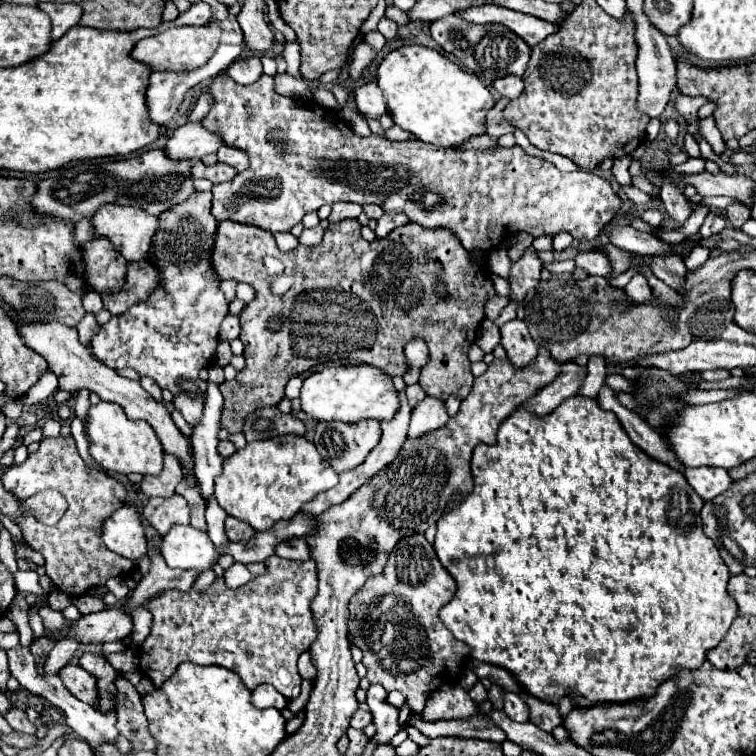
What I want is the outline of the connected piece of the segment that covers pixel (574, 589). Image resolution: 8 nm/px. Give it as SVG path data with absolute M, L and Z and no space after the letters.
M567 398L565 404L543 418L535 414L529 416L524 408L515 409L500 425L495 444L475 446L471 472L475 480L473 492L461 504L455 504L455 508L449 514L443 514L443 518L437 522L437 536L433 546L441 564L457 582L457 592L453 600L441 608L439 618L457 640L471 648L471 658L505 668L527 694L551 704L557 704L561 698L569 698L577 708L595 706L601 702L625 704L631 700L651 698L655 696L659 684L679 672L677 668L697 670L707 660L707 652L715 648L727 634L731 622L737 616L737 604L727 592L727 582L731 578L729 568L701 526L699 510L703 500L687 484L683 472L673 470L667 464L661 464L659 460L653 460L641 452L641 448L629 440L617 416L613 416L613 412L601 410L595 398Z

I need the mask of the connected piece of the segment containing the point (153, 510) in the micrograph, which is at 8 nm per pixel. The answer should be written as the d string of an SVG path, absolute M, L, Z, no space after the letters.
M179 494L169 498L149 498L143 516L163 536L173 524L189 524L189 506Z

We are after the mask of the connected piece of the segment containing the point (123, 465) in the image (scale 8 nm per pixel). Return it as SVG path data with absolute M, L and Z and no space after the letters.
M99 402L91 406L85 418L85 436L91 458L107 472L159 474L163 468L163 448L153 428L145 420L129 420L117 404Z

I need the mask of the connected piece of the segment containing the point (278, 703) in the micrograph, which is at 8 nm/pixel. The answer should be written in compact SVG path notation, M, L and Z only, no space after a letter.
M263 684L261 688L255 688L251 692L251 702L257 708L277 708L277 710L283 710L287 706L287 698L281 696L281 692L277 692L271 684Z

